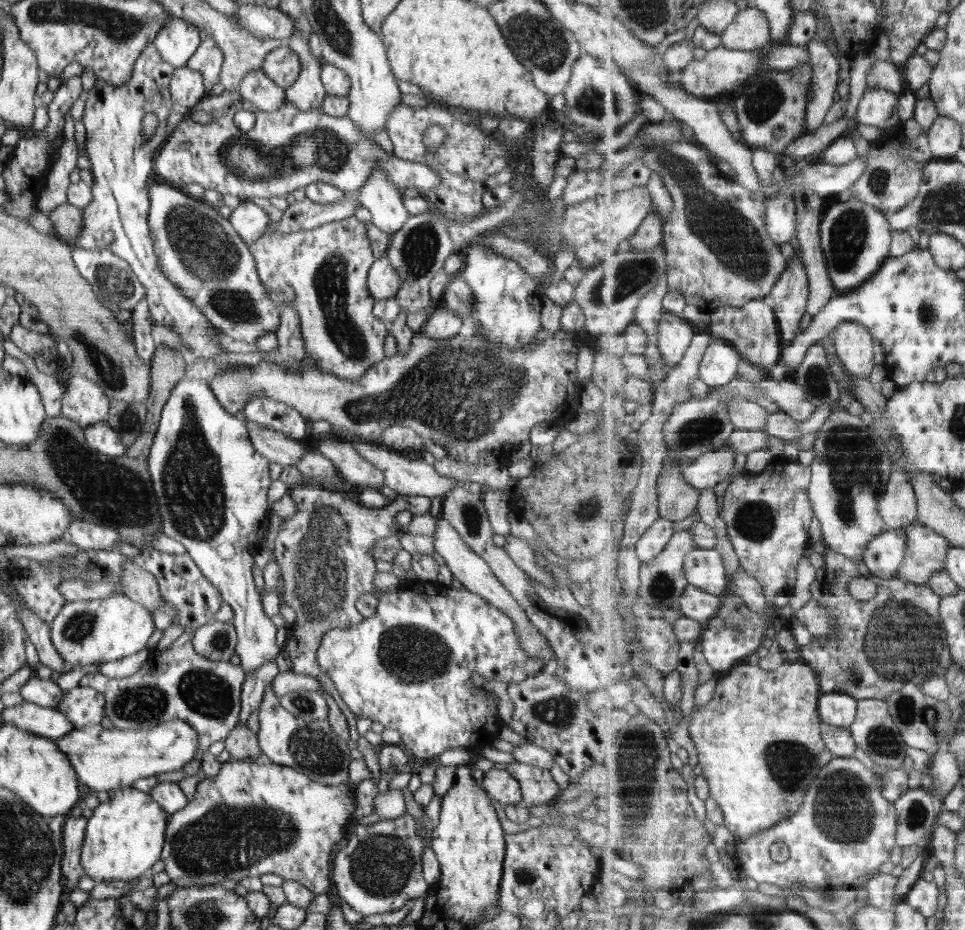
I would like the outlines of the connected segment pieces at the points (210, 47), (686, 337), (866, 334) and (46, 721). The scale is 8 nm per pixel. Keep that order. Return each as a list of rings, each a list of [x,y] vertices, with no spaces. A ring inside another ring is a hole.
[[[207,38],[199,44],[196,52],[188,59],[187,66],[202,74],[206,96],[214,85],[219,84],[224,55],[222,49],[214,42],[214,39]]]
[[[666,311],[659,332],[659,345],[668,364],[680,365],[693,346],[696,330],[690,321],[679,314]]]
[[[844,322],[833,336],[837,351],[852,373],[863,377],[874,374],[876,362],[876,336],[864,323]]]
[[[26,702],[5,708],[1,712],[1,719],[3,724],[9,722],[20,730],[54,740],[74,729],[66,715],[55,708],[44,708]]]

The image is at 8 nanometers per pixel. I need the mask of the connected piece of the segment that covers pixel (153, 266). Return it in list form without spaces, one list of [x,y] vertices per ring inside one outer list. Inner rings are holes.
[[[150,43],[136,59],[126,85],[114,87],[110,81],[97,79],[95,87],[87,92],[86,109],[82,116],[86,126],[86,147],[82,153],[92,163],[93,199],[82,212],[81,232],[69,238],[66,244],[72,250],[79,246],[85,249],[106,248],[123,258],[143,286],[153,322],[182,334],[183,345],[190,350],[190,359],[209,359],[228,353],[220,348],[222,340],[216,337],[212,324],[202,311],[187,296],[183,296],[182,291],[161,271],[148,225],[150,199],[146,184],[150,173],[154,172],[154,155],[170,136],[166,128],[169,115],[173,112],[169,87],[174,72],[175,68]],[[150,114],[158,119],[158,130],[146,142],[142,134],[142,119]]]

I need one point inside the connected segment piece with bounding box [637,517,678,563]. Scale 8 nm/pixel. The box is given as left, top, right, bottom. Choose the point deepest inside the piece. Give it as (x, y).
(655, 541)

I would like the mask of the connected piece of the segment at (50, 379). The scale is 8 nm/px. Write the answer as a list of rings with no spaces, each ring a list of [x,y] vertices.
[[[2,334],[3,347],[6,354],[10,355],[22,361],[27,370],[27,378],[36,385],[38,392],[41,396],[41,401],[45,406],[45,416],[47,418],[54,418],[61,412],[62,397],[65,391],[65,387],[58,383],[58,380],[54,375],[48,375],[41,372],[35,363],[35,358],[24,354],[14,342],[9,338],[6,338]]]

